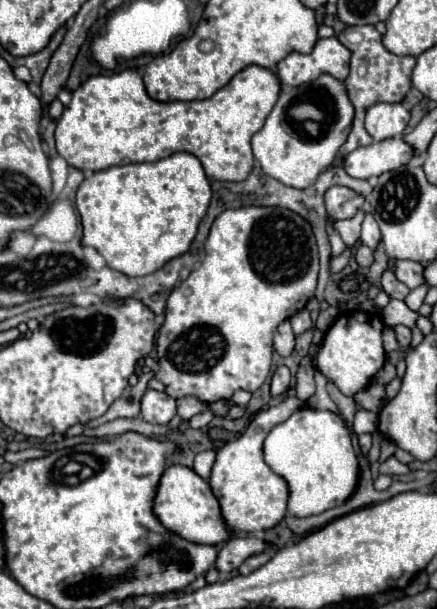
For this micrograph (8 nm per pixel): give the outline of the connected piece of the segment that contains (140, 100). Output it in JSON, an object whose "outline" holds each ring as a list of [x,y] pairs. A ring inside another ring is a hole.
{"outline":[[[248,66],[238,72],[224,88],[206,100],[192,102],[156,102],[148,96],[142,76],[138,70],[122,70],[110,76],[92,76],[72,94],[72,102],[64,108],[56,126],[56,148],[58,154],[78,170],[106,170],[110,166],[136,164],[136,162],[156,162],[174,152],[194,154],[208,178],[240,182],[254,168],[254,156],[250,148],[250,138],[262,128],[266,116],[274,108],[280,96],[280,78],[274,70],[262,66]]]}

